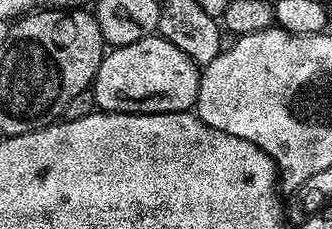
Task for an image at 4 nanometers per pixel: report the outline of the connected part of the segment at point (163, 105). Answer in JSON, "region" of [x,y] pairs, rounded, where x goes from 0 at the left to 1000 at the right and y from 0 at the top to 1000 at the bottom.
{"region":[[[437,144],[425,175],[404,192],[343,205],[319,236],[298,284],[298,319],[280,341],[274,419],[307,485],[383,493],[386,502],[452,502],[455,493],[515,493],[518,485],[566,485],[593,445],[605,310],[581,258],[551,231],[515,179],[473,144]]]}

